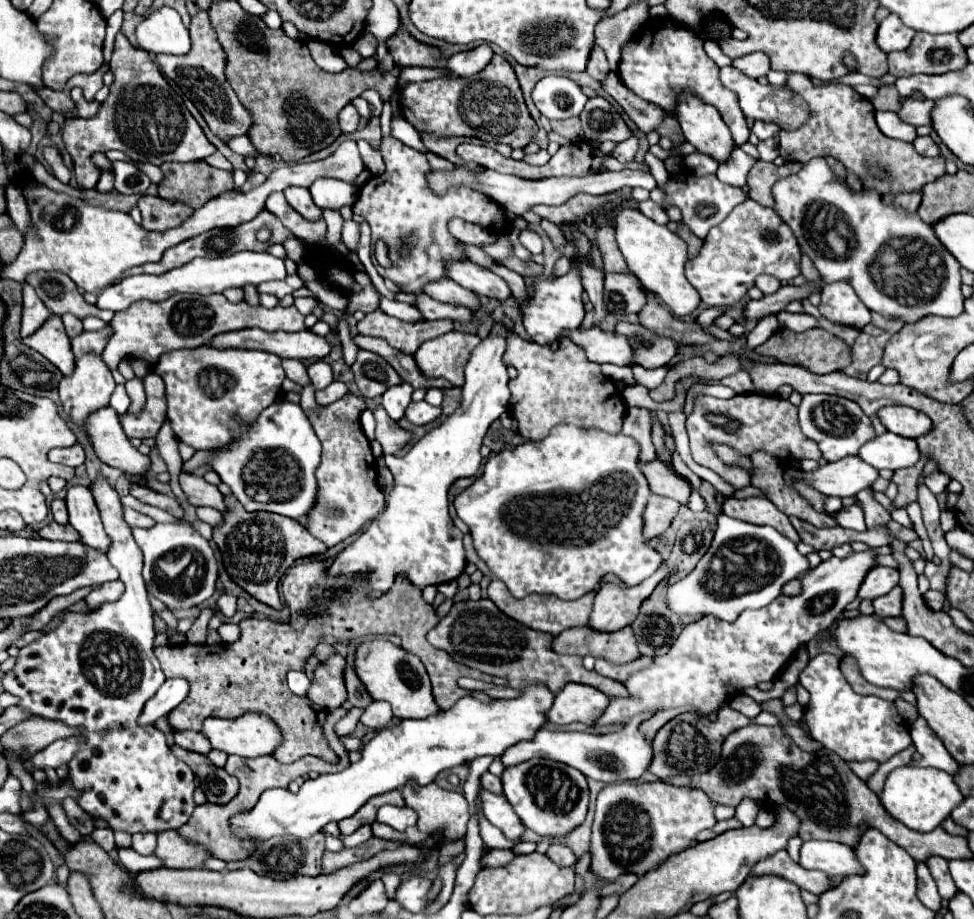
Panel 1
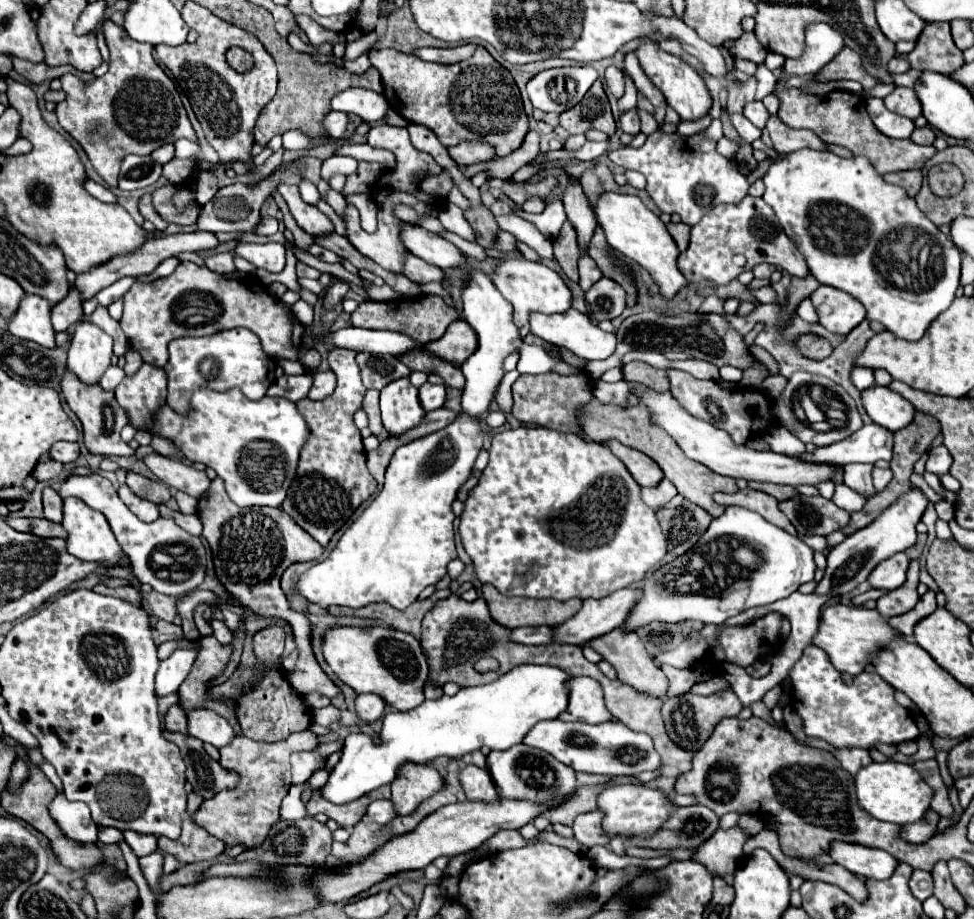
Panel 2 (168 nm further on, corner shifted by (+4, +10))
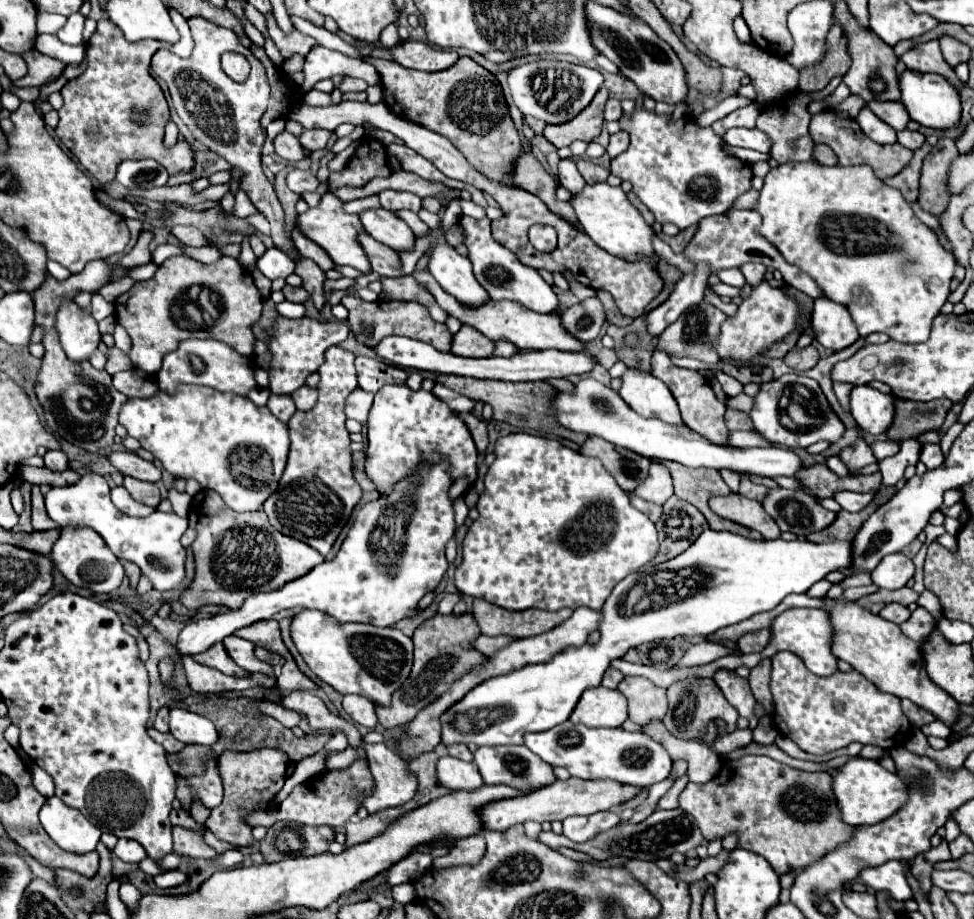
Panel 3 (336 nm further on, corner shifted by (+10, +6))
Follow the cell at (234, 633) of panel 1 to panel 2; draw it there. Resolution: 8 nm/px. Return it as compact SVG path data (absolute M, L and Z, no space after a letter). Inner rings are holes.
M211 621L211 627L213 627L213 637L221 645L229 645L233 641L233 633L227 629L227 625L223 621Z

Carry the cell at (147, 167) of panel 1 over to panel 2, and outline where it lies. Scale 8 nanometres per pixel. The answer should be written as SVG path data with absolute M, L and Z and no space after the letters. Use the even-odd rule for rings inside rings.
M173 159L167 165L163 165L163 177L167 177L171 183L179 185L195 175L195 165L189 159Z

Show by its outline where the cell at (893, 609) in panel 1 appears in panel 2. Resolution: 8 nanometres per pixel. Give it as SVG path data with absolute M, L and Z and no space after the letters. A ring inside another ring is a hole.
M913 559L911 567L909 567L909 573L907 573L905 585L901 585L899 589L889 591L887 595L883 595L877 601L877 611L883 617L895 617L895 615L903 615L909 609L913 609L919 601L917 583L919 583L919 561Z

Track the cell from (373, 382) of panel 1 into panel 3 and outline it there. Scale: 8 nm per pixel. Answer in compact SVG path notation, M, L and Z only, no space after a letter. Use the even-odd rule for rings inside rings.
M357 357L355 367L357 367L357 375L359 375L359 387L365 391L371 391L371 393L377 393L387 383L401 385L407 379L407 373L403 369L387 365L379 359Z

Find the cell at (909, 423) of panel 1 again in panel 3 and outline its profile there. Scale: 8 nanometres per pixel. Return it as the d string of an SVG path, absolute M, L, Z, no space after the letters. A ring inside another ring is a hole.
M869 385L855 387L851 391L851 415L857 425L871 433L881 435L889 429L895 413L895 399L893 395L885 395Z

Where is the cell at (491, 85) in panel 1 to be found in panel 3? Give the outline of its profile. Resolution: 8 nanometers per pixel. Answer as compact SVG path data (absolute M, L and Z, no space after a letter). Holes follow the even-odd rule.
M365 57L365 61L379 71L385 103L393 113L397 103L403 119L447 137L483 175L509 187L515 185L513 167L523 155L523 145L509 115L501 85L491 71L475 63L471 57L461 57L453 67L437 73L407 69L397 61L387 59Z

